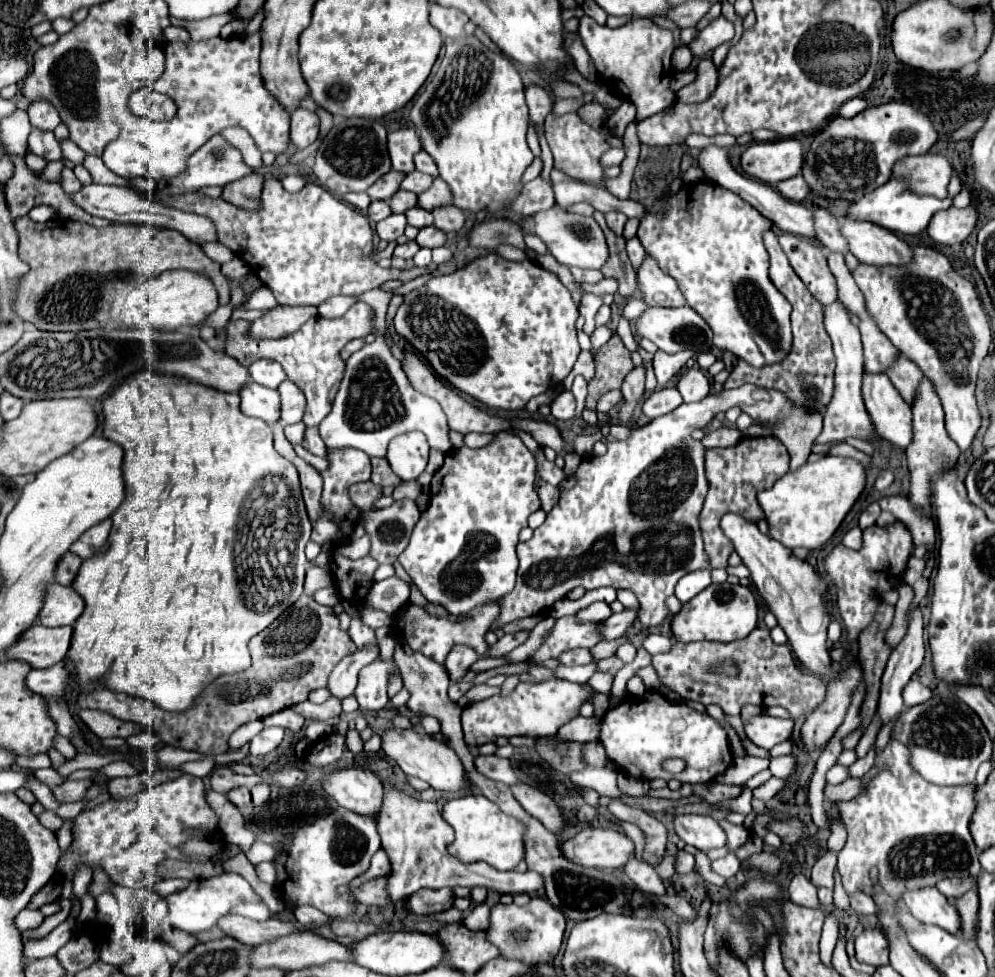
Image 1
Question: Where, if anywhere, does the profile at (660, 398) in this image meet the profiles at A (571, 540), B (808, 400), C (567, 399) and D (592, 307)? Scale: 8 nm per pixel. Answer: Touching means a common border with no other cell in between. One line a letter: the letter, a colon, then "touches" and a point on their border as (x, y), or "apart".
A: touches (667, 413)
B: apart
C: apart
D: apart

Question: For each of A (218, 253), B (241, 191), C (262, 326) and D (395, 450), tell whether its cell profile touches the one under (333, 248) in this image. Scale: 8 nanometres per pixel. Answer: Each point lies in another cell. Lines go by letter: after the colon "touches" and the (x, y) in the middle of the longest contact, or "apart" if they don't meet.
A: touches (227, 247)
B: touches (242, 206)
C: touches (298, 304)
D: apart

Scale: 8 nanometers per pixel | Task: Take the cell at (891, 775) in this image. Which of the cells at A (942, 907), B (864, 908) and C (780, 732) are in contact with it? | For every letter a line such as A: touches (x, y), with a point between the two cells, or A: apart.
A: touches (916, 890)
B: touches (862, 892)
C: apart

